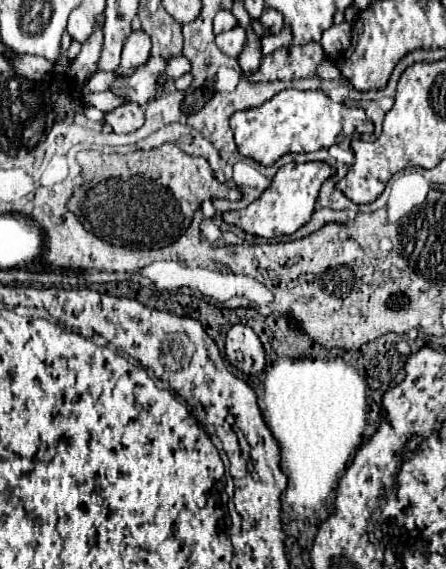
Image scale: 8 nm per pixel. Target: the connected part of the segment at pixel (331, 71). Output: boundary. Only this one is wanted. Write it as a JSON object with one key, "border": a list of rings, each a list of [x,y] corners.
{"border":[[[324,61],[322,65],[318,65],[316,75],[322,77],[322,79],[338,79],[340,77],[340,71],[338,71],[338,67],[332,61]]]}

